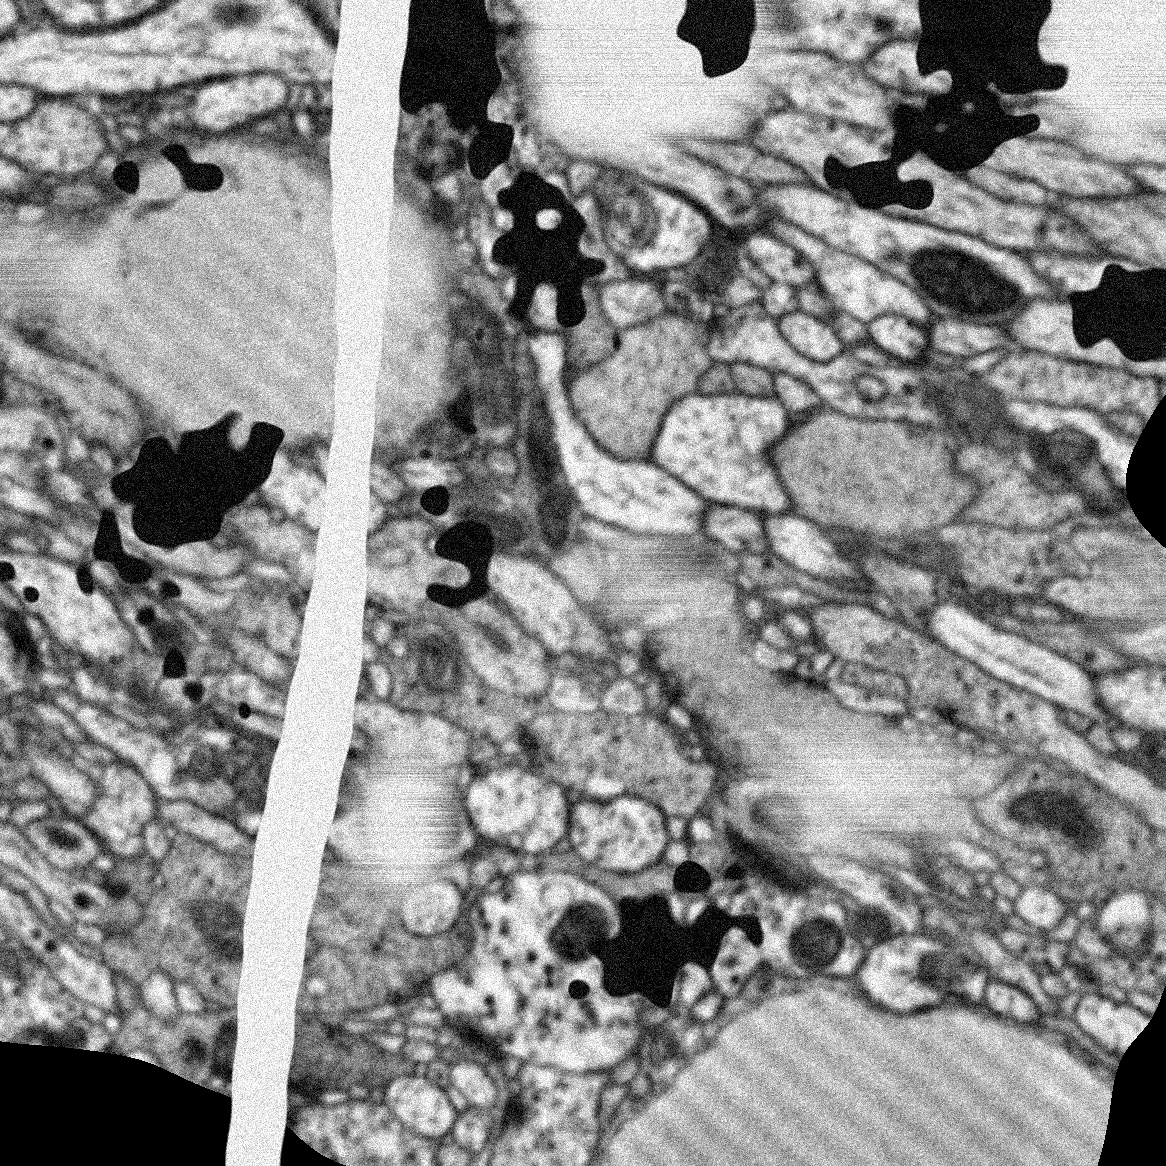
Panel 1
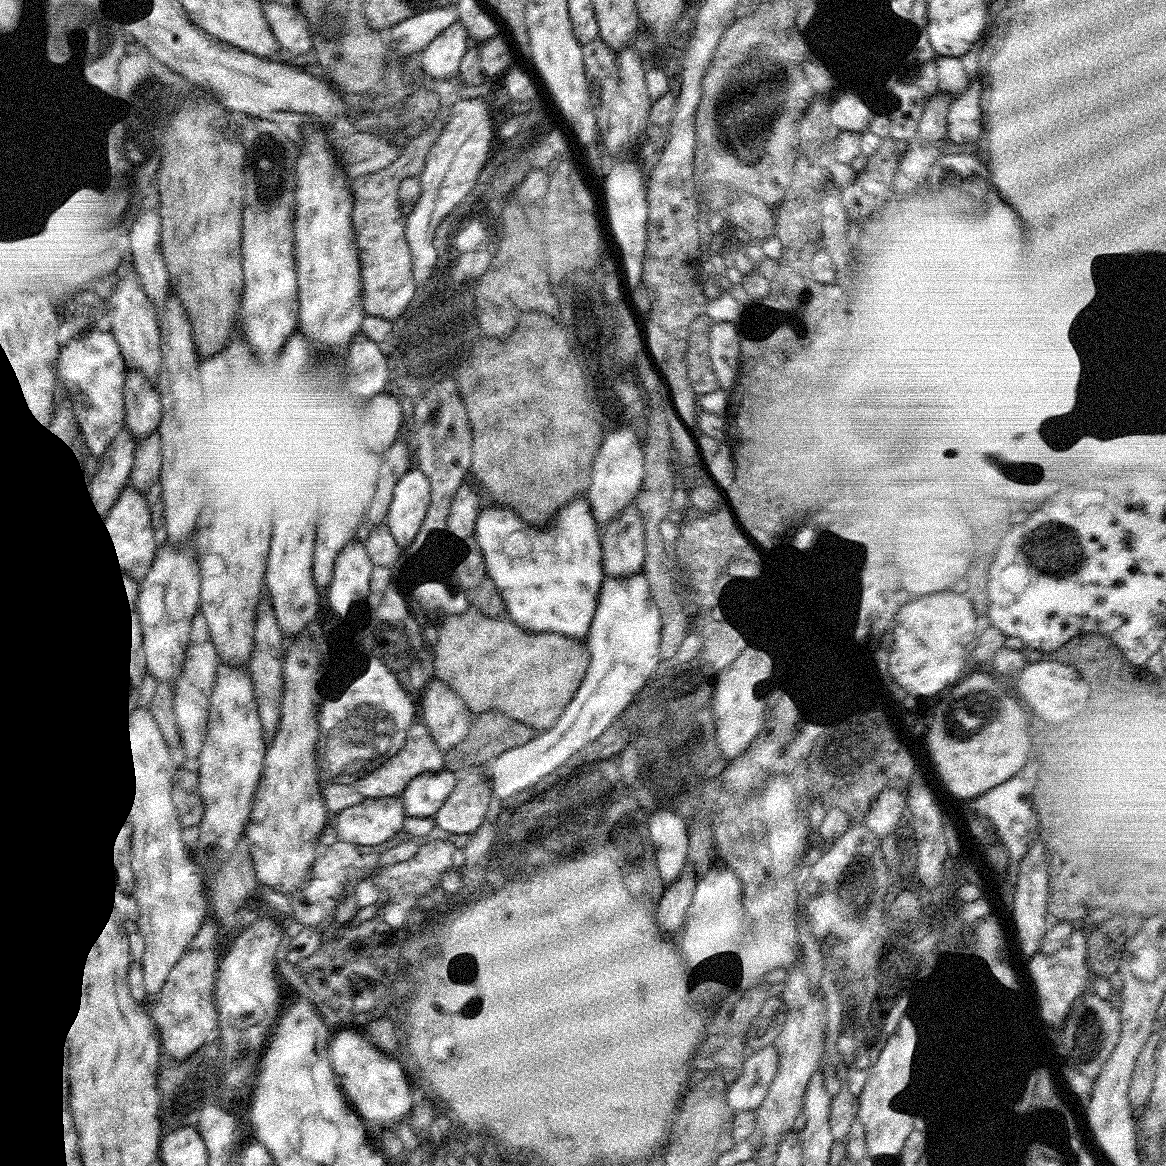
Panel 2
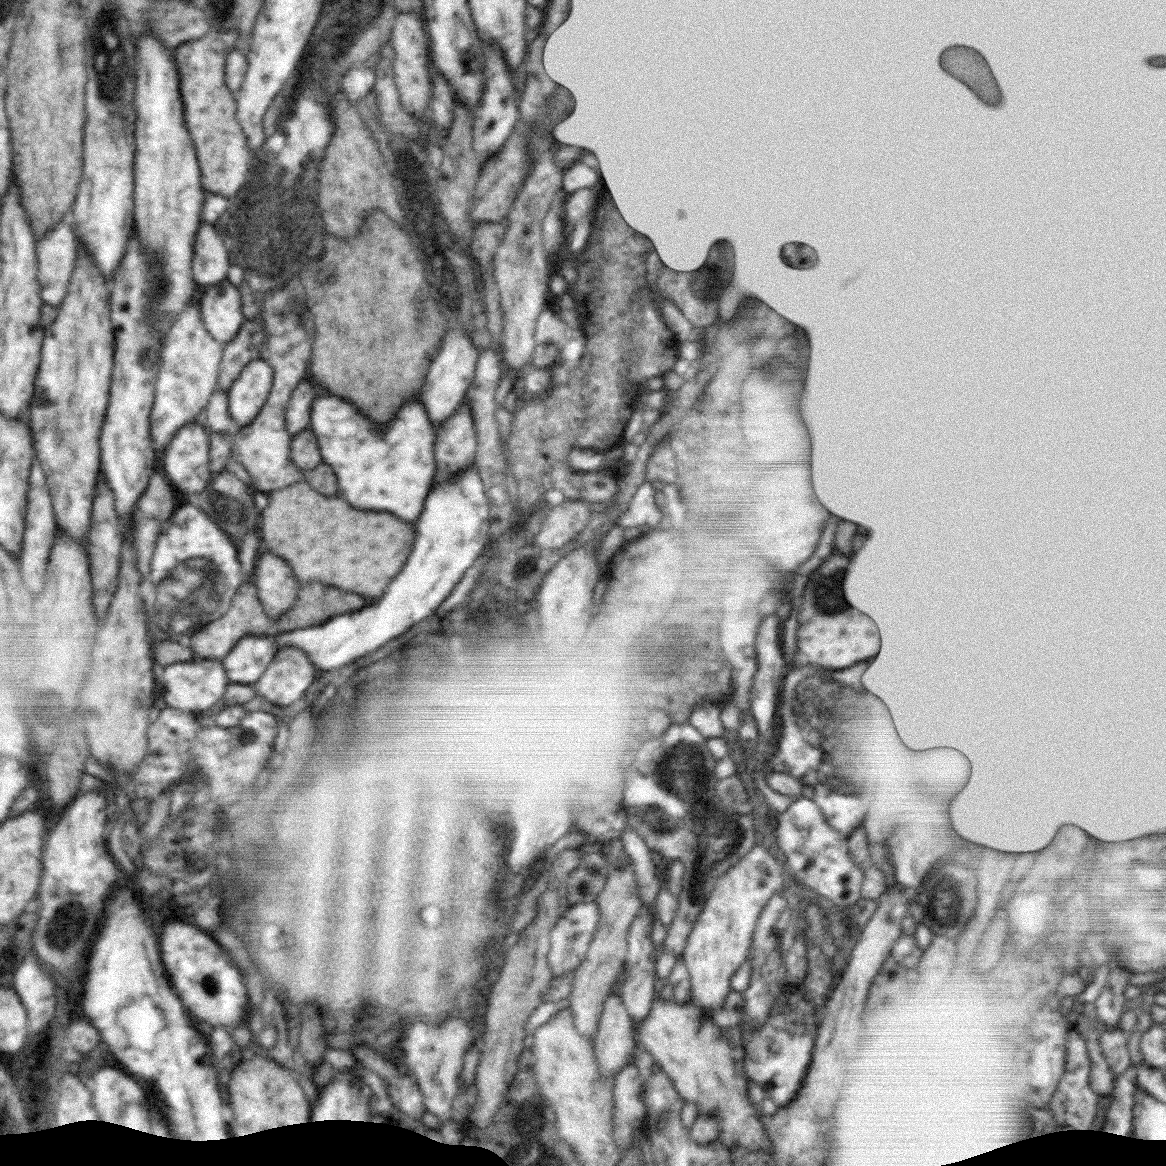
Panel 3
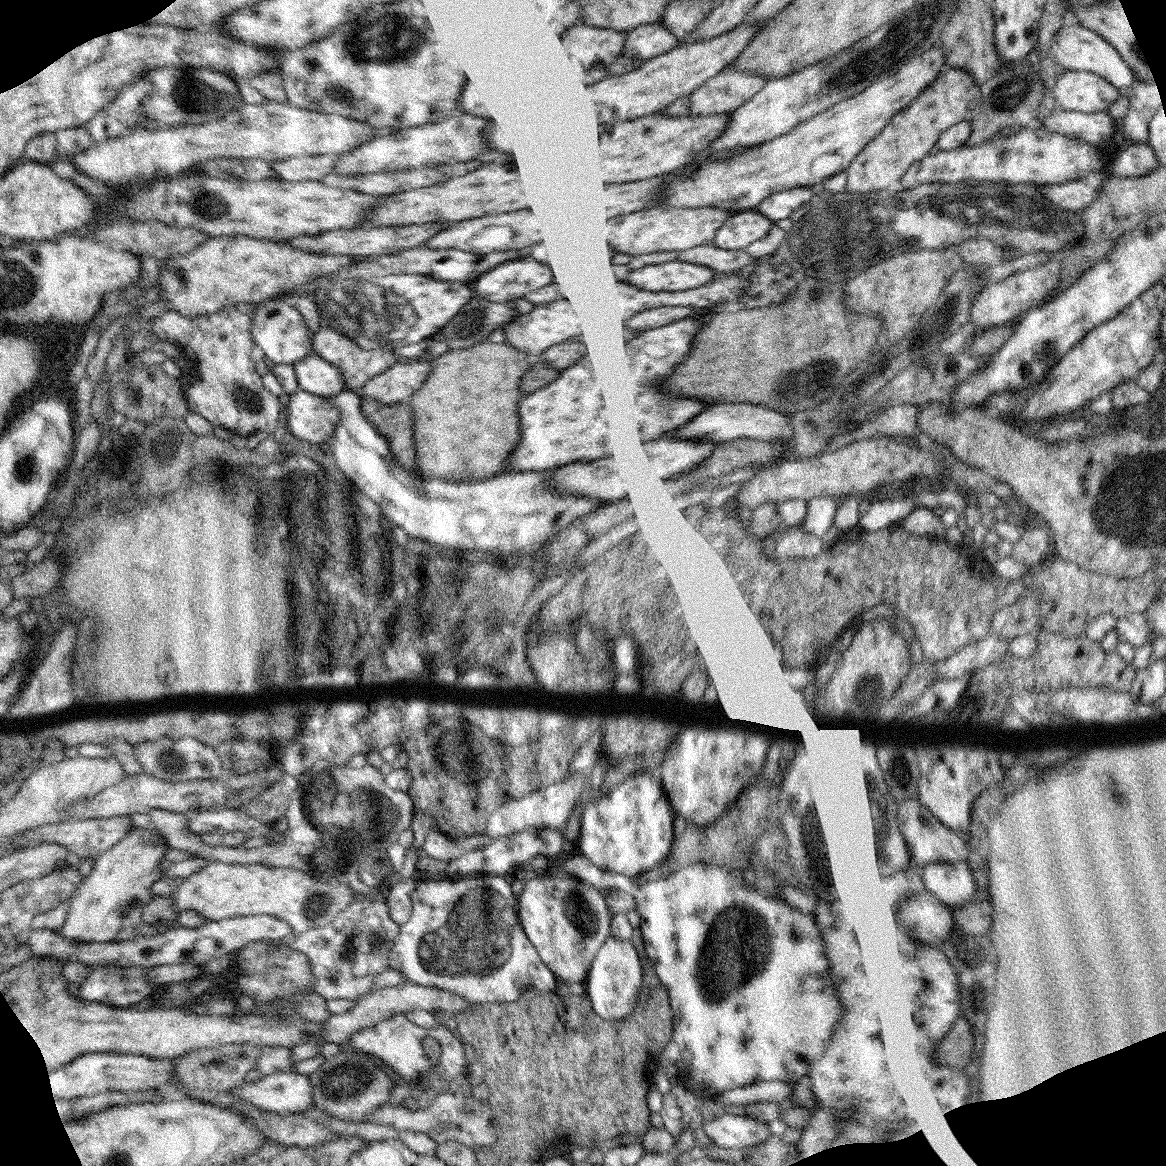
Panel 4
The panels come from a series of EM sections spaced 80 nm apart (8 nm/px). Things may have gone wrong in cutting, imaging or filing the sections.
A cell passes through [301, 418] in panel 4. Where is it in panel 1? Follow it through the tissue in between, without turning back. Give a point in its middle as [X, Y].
[547, 308]

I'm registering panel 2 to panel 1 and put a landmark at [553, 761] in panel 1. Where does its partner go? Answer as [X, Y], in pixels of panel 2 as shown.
[875, 630]

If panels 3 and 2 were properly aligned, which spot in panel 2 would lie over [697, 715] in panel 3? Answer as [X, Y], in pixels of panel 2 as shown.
[874, 823]

